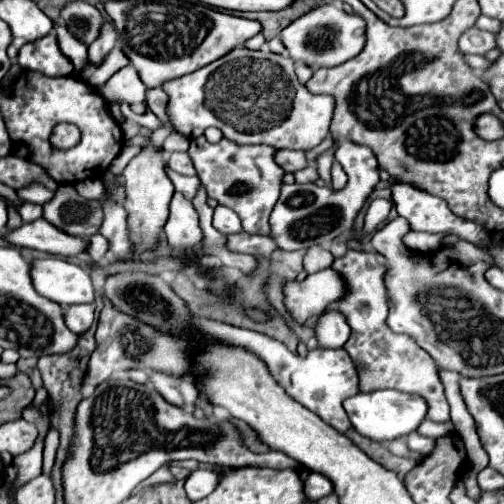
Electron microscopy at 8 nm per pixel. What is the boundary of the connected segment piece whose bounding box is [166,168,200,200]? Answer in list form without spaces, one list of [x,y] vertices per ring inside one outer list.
[[[166,168],[166,174],[168,174],[168,178],[172,180],[176,192],[184,194],[188,200],[194,198],[194,192],[196,192],[196,188],[198,188],[198,184],[200,184],[196,176],[182,176],[182,174],[178,174],[178,172],[174,172],[174,170],[168,170],[168,168]]]

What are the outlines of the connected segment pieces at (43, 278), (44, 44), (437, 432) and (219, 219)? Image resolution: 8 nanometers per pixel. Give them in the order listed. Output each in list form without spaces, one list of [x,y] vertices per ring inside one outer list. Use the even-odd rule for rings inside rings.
[[[60,258],[32,260],[32,280],[34,288],[42,296],[58,302],[60,306],[94,304],[90,274],[74,262]]]
[[[48,34],[46,38],[40,38],[40,42],[30,42],[20,48],[18,64],[24,70],[36,70],[44,76],[72,76],[72,62],[60,52],[58,40]]]
[[[424,420],[424,422],[418,426],[416,432],[422,434],[422,436],[426,436],[426,438],[438,438],[438,436],[444,436],[444,434],[454,432],[454,426],[452,426],[452,422],[440,424],[440,422],[428,422],[428,420]]]
[[[218,206],[214,210],[214,228],[224,236],[238,234],[238,232],[242,232],[242,222],[240,222],[238,214],[234,214],[230,208]]]

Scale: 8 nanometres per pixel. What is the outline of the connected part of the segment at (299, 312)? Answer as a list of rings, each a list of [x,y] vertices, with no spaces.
[[[328,268],[320,274],[306,276],[304,282],[288,282],[284,294],[290,314],[304,324],[308,318],[322,314],[330,304],[342,300],[348,294],[348,286],[336,270]]]

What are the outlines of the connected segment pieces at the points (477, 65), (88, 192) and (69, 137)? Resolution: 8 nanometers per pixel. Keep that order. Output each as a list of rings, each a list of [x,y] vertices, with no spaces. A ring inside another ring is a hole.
[[[464,54],[464,62],[474,70],[474,72],[482,72],[490,66],[488,60],[484,60],[482,56],[474,56],[474,54]]]
[[[84,180],[84,182],[76,182],[74,184],[76,192],[88,200],[98,200],[104,194],[104,186],[100,180]]]
[[[60,124],[52,132],[52,146],[68,148],[68,146],[74,146],[78,142],[78,138],[80,138],[80,132],[76,130],[76,126],[72,126],[72,124]]]

